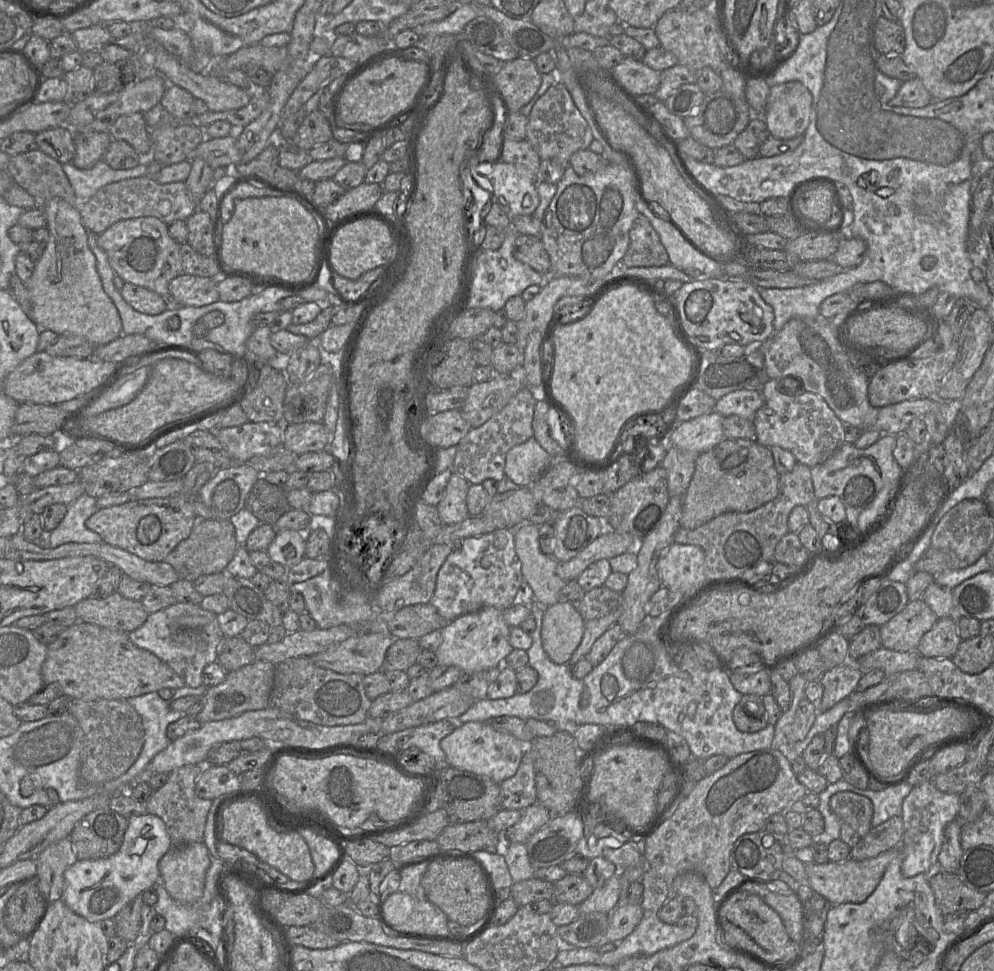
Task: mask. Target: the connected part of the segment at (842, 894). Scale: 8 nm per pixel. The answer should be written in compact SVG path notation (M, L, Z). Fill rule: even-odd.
M900 846L885 851L874 858L862 861L857 861L850 857L844 862L804 863L807 883L814 890L814 893L822 895L831 905L861 903L873 893L888 865L898 855L900 855Z

